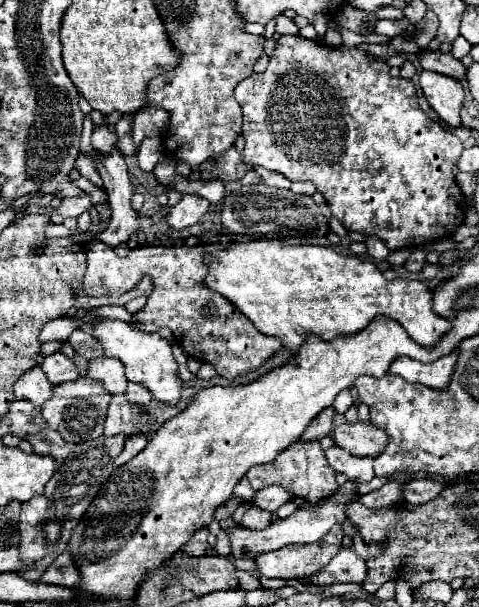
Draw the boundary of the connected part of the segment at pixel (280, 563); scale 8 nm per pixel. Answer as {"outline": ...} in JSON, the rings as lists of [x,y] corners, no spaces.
{"outline":[[[335,524],[333,530],[313,544],[293,544],[279,550],[259,554],[255,558],[261,576],[265,578],[311,578],[323,566],[331,562],[331,558],[339,552],[339,540],[343,538],[341,524]]]}

